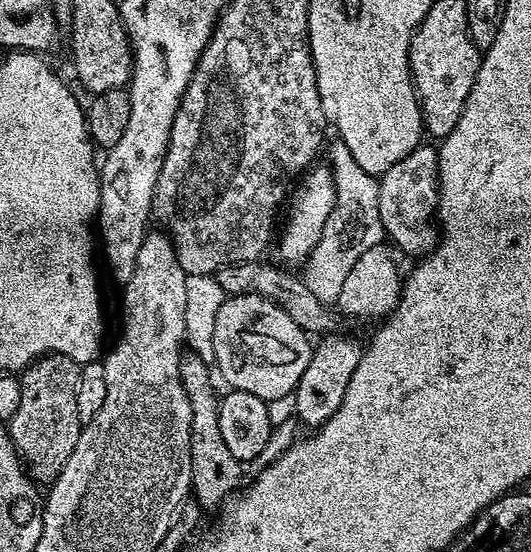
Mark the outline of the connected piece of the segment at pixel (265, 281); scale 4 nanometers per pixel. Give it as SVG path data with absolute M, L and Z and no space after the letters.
M267 260L232 264L221 268L215 275L228 297L254 295L274 300L283 310L287 310L287 314L291 314L291 318L295 318L295 322L304 332L329 334L336 329L333 327L337 324L338 313L330 305L319 303L318 299L307 290L301 276L288 276L285 272L277 272Z

